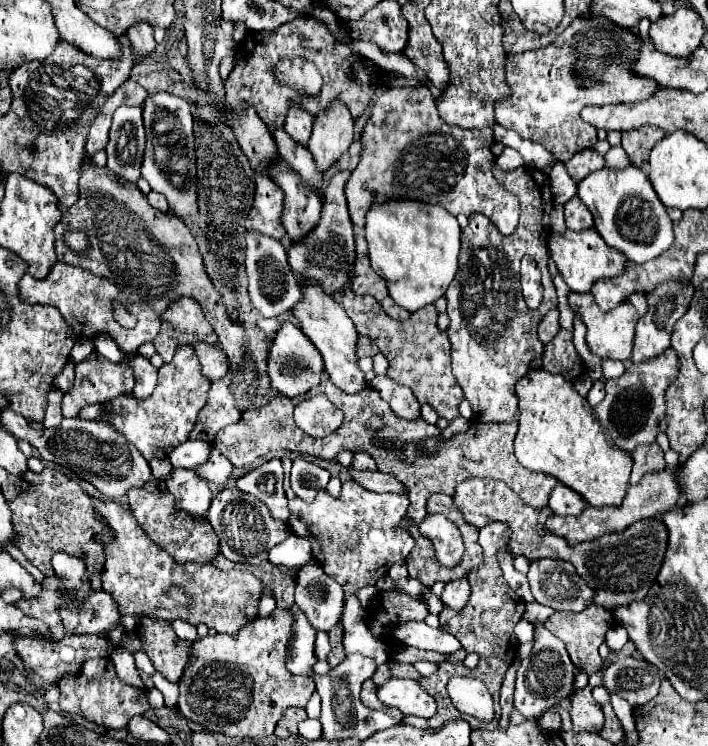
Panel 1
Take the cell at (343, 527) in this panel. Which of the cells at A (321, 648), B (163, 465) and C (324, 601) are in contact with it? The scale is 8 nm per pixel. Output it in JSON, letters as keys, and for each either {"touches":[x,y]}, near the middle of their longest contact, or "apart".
{"A":"apart","B":"apart","C":{"touches":[330,575]}}

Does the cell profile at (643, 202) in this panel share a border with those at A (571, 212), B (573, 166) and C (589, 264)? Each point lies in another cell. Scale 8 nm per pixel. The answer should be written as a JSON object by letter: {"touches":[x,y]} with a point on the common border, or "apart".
{"A":{"touches":[587,208]},"B":{"touches":[590,174]},"C":{"touches":[610,246]}}

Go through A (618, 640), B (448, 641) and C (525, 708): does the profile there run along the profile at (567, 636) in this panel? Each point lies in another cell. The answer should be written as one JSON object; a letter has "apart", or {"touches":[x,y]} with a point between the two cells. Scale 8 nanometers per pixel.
{"A":{"touches":[607,631]},"B":"apart","C":{"touches":[562,643]}}

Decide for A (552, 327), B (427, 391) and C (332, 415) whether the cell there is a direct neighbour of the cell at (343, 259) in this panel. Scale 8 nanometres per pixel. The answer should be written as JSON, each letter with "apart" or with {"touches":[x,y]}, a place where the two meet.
{"A":"apart","B":{"touches":[341,289]},"C":"apart"}

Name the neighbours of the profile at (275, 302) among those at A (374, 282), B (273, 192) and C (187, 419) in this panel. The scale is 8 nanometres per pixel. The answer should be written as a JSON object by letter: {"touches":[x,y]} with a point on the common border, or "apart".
{"A":"apart","B":{"touches":[263,234]},"C":"apart"}

